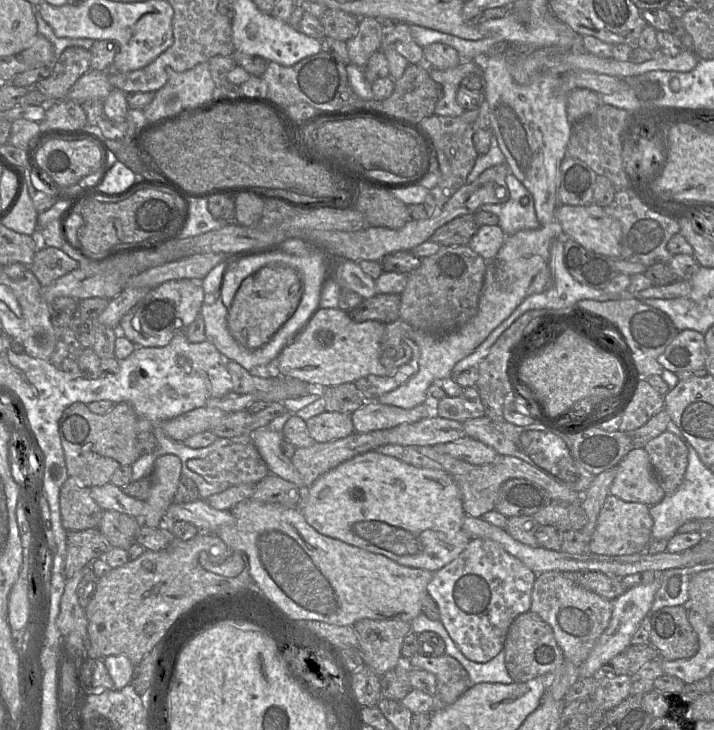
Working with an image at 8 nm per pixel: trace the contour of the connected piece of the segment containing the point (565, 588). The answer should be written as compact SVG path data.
M548 571L536 574L530 611L537 613L543 621L550 625L565 659L579 667L586 660L599 637L608 627L612 617L613 602L577 585L570 579L570 575L559 571Z

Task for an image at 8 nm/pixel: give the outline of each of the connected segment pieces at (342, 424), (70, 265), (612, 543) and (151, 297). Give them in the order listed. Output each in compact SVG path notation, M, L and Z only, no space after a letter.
M324 411L305 422L309 435L317 443L345 438L355 432L352 415L349 412Z
M45 247L36 252L30 269L42 287L79 268L80 263L61 249Z
M609 494L600 510L597 524L588 543L588 552L620 556L645 552L652 538L653 518L643 503L626 502Z
M170 280L151 289L122 317L118 331L136 346L163 347L168 345L177 333L185 332L186 328L200 315L206 294L201 281Z

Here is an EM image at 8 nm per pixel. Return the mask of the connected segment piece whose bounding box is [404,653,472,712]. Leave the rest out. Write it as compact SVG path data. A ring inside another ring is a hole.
M416 653L404 663L409 668L423 669L435 675L437 686L433 695L432 712L453 704L472 686L464 667L447 654L431 657Z

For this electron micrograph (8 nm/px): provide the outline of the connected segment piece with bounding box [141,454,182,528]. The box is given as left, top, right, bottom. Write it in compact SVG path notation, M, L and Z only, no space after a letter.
M173 454L157 458L151 474L152 488L146 501L142 525L159 528L162 517L173 503L182 476L181 460Z

